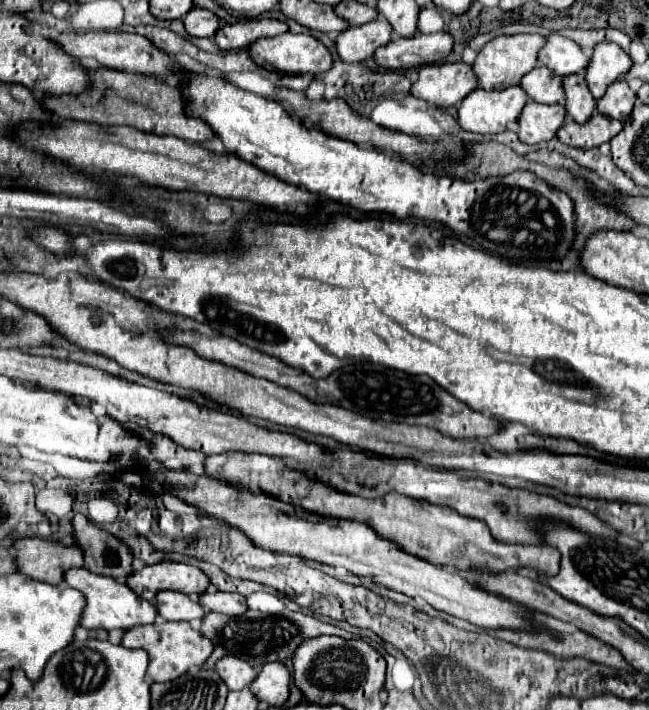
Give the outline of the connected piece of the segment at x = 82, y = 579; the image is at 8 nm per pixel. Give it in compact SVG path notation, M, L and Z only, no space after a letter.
M69 569L63 575L63 581L81 591L85 595L85 607L81 611L81 619L79 625L83 625L85 629L131 629L135 625L145 625L145 623L153 623L157 619L157 611L155 605L139 599L125 583L119 583L117 579L105 577L105 575L95 575L87 569Z

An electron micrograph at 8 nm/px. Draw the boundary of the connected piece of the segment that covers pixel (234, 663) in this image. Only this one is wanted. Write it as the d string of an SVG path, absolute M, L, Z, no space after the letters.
M235 657L219 659L215 665L215 671L223 679L223 683L229 687L229 691L241 691L249 687L257 675L247 663L243 663L243 659L235 659Z

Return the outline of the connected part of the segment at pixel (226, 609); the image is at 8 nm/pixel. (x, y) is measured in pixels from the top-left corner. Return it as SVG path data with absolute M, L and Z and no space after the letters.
M205 591L199 595L199 605L205 611L225 613L225 615L241 615L247 611L245 597L239 593L223 593L223 591Z

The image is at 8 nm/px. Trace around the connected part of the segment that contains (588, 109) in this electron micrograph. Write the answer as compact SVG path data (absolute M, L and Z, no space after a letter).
M583 73L563 77L563 91L565 91L567 115L577 123L585 123L595 109L595 99L587 91L587 83L583 79Z

